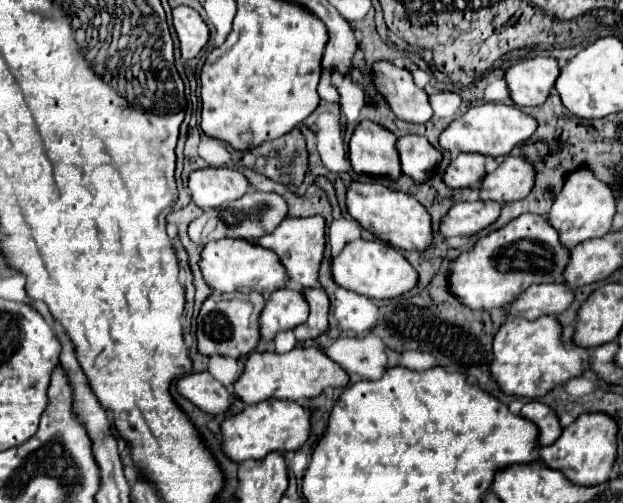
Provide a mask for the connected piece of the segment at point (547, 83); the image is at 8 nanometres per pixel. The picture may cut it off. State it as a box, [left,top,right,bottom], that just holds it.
[504,56,560,106]

